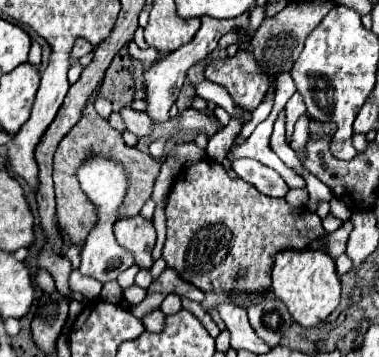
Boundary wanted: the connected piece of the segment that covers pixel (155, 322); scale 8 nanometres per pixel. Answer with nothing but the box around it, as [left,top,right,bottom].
[143,309,165,333]

